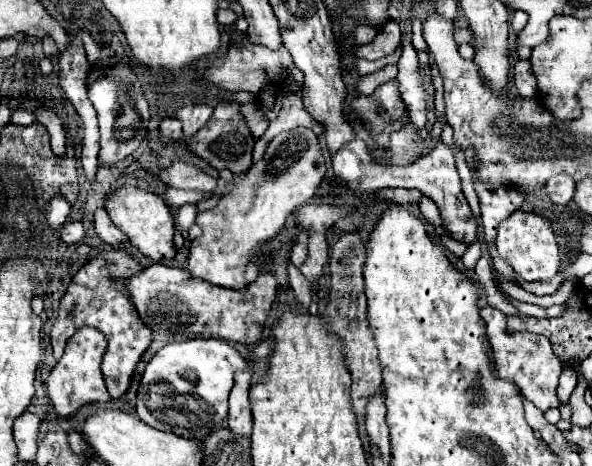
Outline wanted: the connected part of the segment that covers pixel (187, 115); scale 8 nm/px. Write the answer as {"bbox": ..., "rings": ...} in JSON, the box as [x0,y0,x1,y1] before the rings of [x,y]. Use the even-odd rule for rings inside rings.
{"bbox":[175,104,213,138],"rings":[[[187,104],[175,110],[175,116],[183,124],[183,132],[187,138],[193,136],[199,128],[203,128],[211,114],[213,114],[213,106],[209,104]]]}

